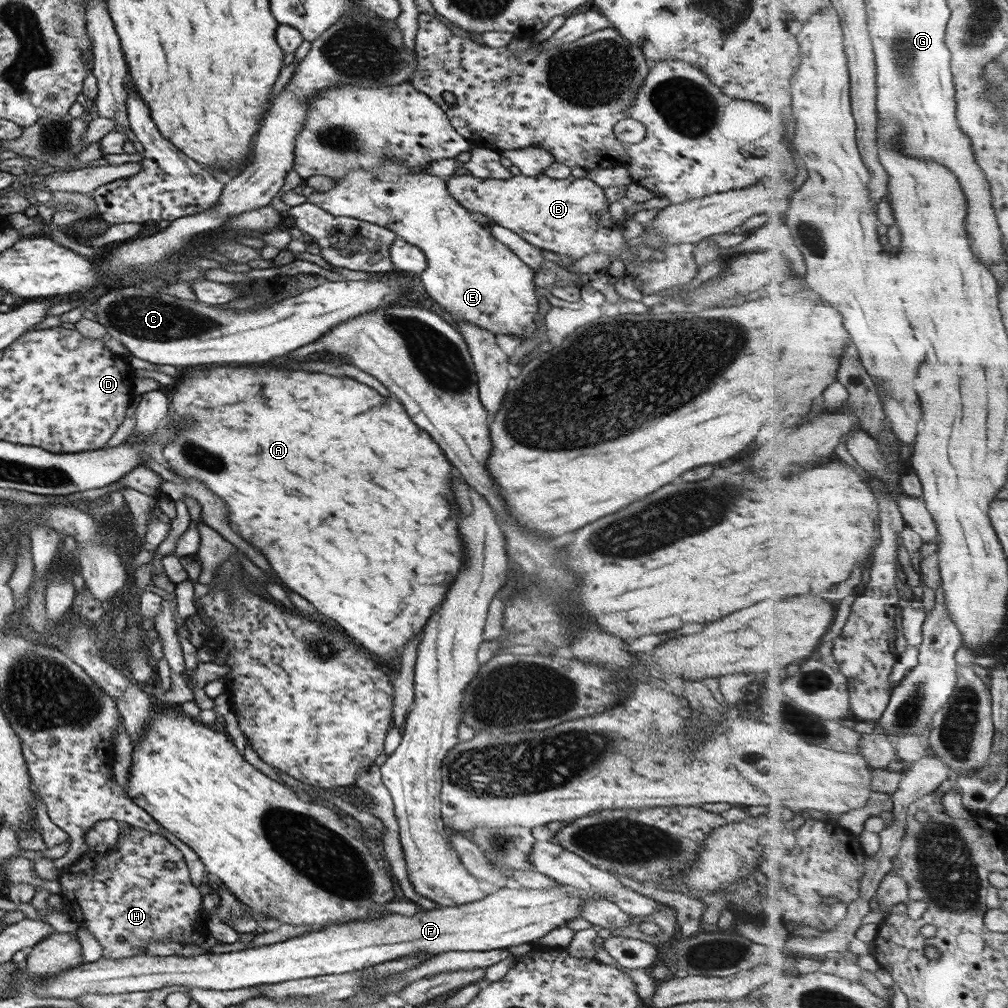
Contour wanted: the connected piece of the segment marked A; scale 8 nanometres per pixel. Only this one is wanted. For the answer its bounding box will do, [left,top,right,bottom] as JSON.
[162,366,463,662]

